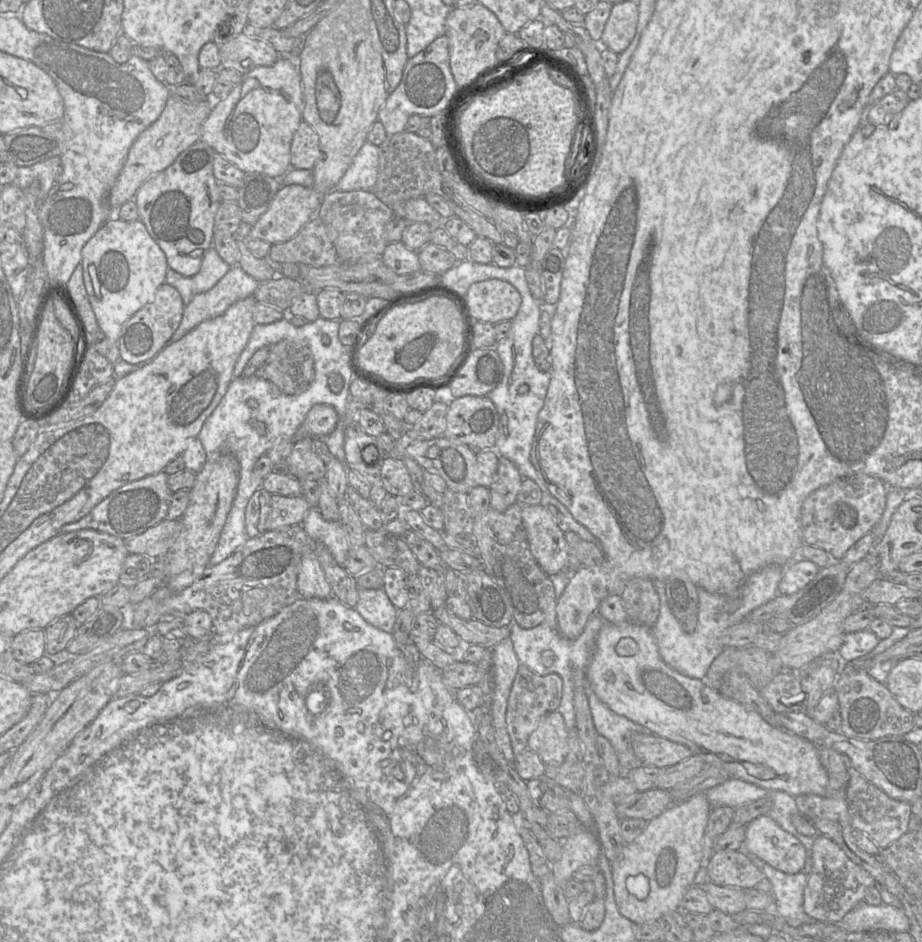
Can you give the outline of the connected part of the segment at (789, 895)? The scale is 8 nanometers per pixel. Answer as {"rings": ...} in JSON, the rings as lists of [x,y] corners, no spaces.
{"rings":[[[811,859],[801,872],[787,874],[765,864],[763,867],[754,864],[772,884],[774,897],[774,910],[790,925],[800,926],[820,922],[806,914],[803,908],[804,889],[808,881],[808,873],[811,869]]]}

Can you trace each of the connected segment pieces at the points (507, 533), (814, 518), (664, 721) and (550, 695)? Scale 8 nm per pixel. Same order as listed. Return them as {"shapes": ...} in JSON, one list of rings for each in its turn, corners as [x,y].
{"shapes":[[[[514,503],[504,511],[489,509],[476,517],[467,533],[476,541],[477,557],[481,567],[508,594],[513,605],[514,621],[522,628],[533,628],[546,623],[558,626],[556,595],[550,576],[534,558],[522,520],[522,506]]],[[[865,473],[840,478],[812,492],[801,508],[801,529],[804,544],[821,548],[836,559],[868,534],[880,521],[886,506],[886,484]]],[[[629,620],[623,624],[603,625],[595,641],[586,677],[597,697],[612,711],[644,726],[650,733],[688,747],[693,755],[705,755],[710,763],[718,763],[730,777],[794,797],[803,794],[825,796],[827,793],[828,774],[812,742],[771,726],[757,712],[724,697],[703,680],[687,677],[667,665],[660,656],[651,627]]],[[[520,664],[508,697],[506,725],[515,755],[528,749],[528,739],[539,721],[548,713],[557,711],[563,691],[563,680],[556,673],[540,676]]]]}

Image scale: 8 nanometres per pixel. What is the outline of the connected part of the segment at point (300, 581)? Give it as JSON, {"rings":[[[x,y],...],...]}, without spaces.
{"rings":[[[313,548],[302,557],[297,578],[297,591],[299,597],[305,599],[328,599],[332,596],[331,587]]]}

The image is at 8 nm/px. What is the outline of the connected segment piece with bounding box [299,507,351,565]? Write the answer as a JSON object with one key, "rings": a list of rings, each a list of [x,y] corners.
{"rings":[[[318,507],[307,512],[301,524],[312,541],[321,542],[332,554],[338,564],[343,565],[351,550],[348,533],[340,522],[327,521]]]}

